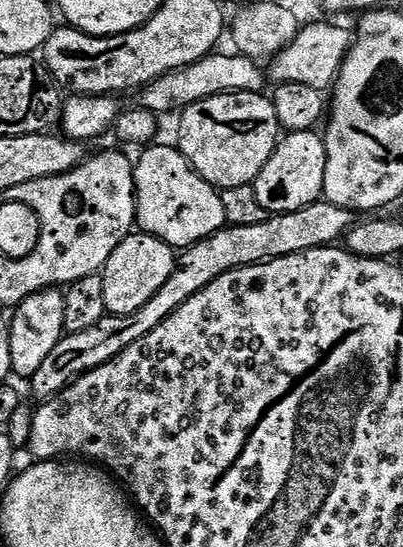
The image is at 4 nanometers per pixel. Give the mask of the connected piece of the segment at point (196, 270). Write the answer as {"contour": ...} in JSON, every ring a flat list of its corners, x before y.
{"contour":[[322,198,316,204,303,206,303,210,270,214,267,222,259,222,259,226,226,226,215,234,211,234,206,240,201,240,184,249,177,257,177,268,173,271,171,278,155,294,155,298,151,298,151,302,147,302,147,306,143,306,135,314,123,314,122,316,107,314,93,328,79,333,68,333,62,337,51,354,43,361,43,366,40,366,39,370,31,377,33,392,38,396,38,401,52,400,67,385,74,384,83,374,111,362,111,358,115,358,119,354,123,354,123,350,127,350,127,346,131,346,131,342,139,342,139,338,147,338,147,334,151,334,151,330,155,330,155,326,159,326,159,322,167,322,167,318,171,314,175,314,175,310,179,310,179,306,183,306,183,302,187,302,187,298,199,294,199,290,203,290,203,286,211,286,211,282,215,282,215,278,219,278,236,268,265,264,275,258,287,258,291,254,299,254,303,250,327,248,344,241,349,231,354,228,355,218,353,216,355,217,354,209,330,204,328,200]]}

